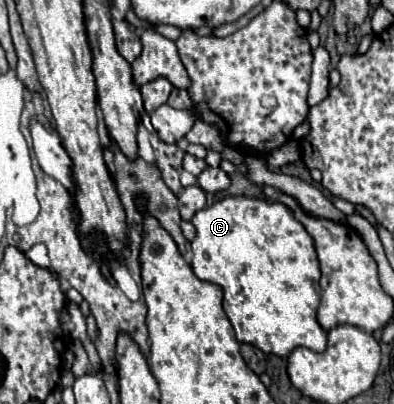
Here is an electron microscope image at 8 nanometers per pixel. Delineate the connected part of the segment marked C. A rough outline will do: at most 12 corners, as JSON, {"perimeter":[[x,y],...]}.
{"perimeter":[[231,195],[193,215],[195,275],[239,343],[325,351],[321,271],[293,211]]}

